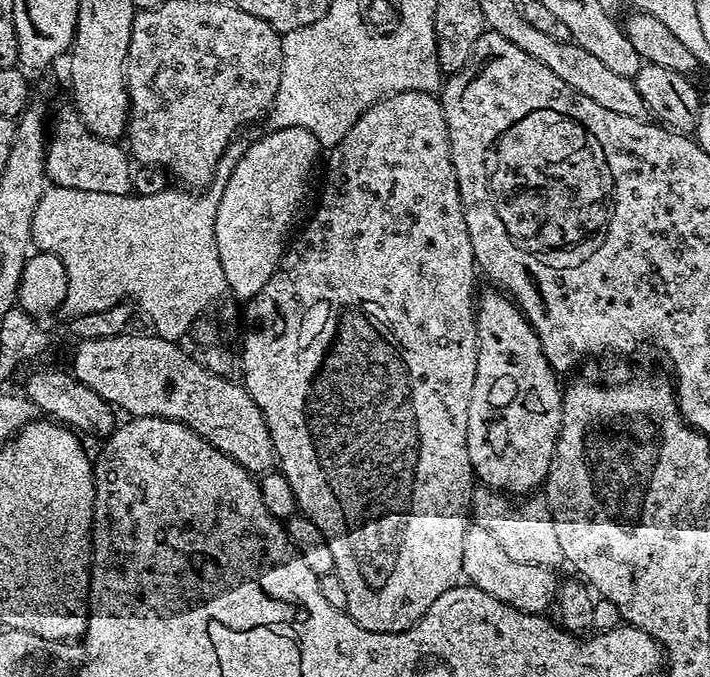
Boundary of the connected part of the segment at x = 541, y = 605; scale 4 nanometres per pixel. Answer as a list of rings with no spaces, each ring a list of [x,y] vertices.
[[[469,523],[465,537],[462,538],[462,570],[463,579],[473,588],[490,594],[490,598],[498,598],[498,602],[509,604],[523,612],[537,614],[547,613],[553,607],[558,589],[558,580],[552,577],[553,573],[542,566],[533,564],[519,564],[502,550],[498,538],[490,534],[480,524]]]

